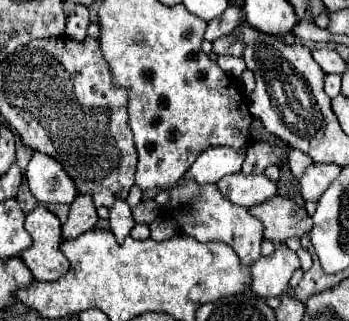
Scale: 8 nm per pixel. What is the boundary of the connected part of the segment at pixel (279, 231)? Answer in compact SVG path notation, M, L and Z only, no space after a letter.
M274 197L262 205L250 207L250 213L264 223L264 239L284 243L290 237L304 237L312 231L312 217L286 197Z

